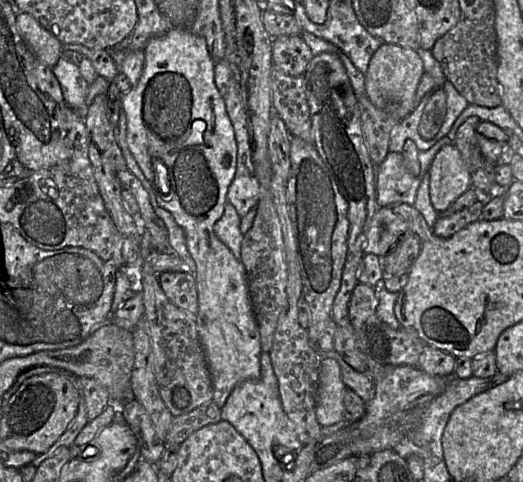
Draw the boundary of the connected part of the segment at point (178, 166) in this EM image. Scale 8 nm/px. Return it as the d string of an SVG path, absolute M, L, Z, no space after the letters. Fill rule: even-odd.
M172 30L168 33L152 38L148 41L144 48L145 63L142 71L142 75L138 83L133 86L127 93L123 93L121 103L122 108L126 112L127 118L127 143L128 147L133 154L137 164L142 170L144 176L152 185L156 194L158 203L160 206L169 211L176 223L184 230L186 237L187 248L192 255L196 263L195 278L198 289L198 310L197 316L197 328L200 335L201 342L203 344L208 367L212 377L213 383L213 400L222 408L226 403L232 390L241 382L246 380L258 379L261 375L261 362L260 357L262 353L259 326L255 318L255 313L252 307L248 280L246 270L243 263L235 257L231 250L220 240L214 233L214 224L221 218L224 213L225 204L228 201L227 193L228 188L233 181L237 167L237 142L235 139L235 132L232 123L229 119L226 111L226 106L223 97L221 96L214 81L214 68L216 62L209 54L206 39L201 35L192 34L181 30ZM160 159L167 167L167 176L170 185L170 193L164 194L160 191L160 187L156 181L156 174L153 167L153 160Z

